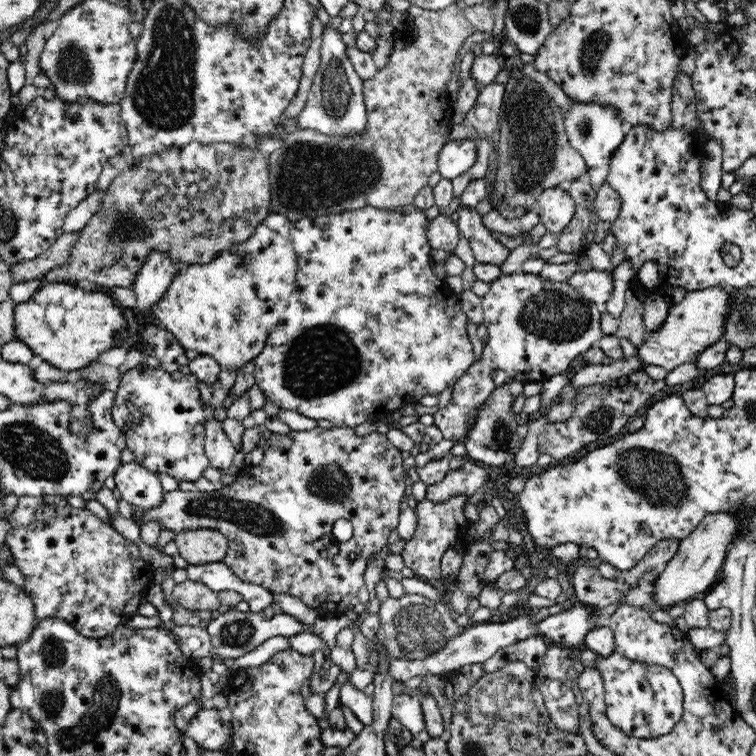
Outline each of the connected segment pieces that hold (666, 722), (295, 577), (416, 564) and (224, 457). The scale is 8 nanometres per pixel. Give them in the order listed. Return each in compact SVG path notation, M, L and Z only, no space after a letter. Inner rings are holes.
M588 648L578 649L579 666L597 668L603 678L603 702L613 726L634 738L660 738L670 734L682 718L684 695L678 678L660 664L639 663L614 651L603 657Z
M320 427L312 428L311 430L291 431L290 434L274 434L272 433L265 444L262 445L264 450L264 459L261 464L253 466L245 466L238 473L236 480L225 486L215 488L212 492L195 491L182 491L181 489L164 493L162 502L151 509L139 509L133 507L133 520L138 525L148 524L150 520L157 520L160 522L162 530L170 530L173 533L181 531L197 530L197 529L218 529L222 534L228 537L229 548L224 562L238 575L238 578L244 582L254 582L258 586L263 586L273 594L290 594L291 596L298 597L304 604L317 610L319 616L346 615L356 604L367 604L368 590L364 583L364 571L366 570L367 560L372 553L378 553L381 549L386 550L388 547L388 536L390 531L396 529L398 526L398 518L400 514L400 500L405 495L404 490L404 465L401 451L390 443L386 434L378 433L375 431L365 436L356 435L356 431L350 427L334 427L332 429L322 429ZM346 518L353 524L352 537L348 542L339 542L340 548L338 553L333 557L324 557L319 550L314 548L314 542L318 538L326 536L335 540L332 535L332 526L336 520Z
M465 494L452 496L446 502L438 504L425 498L417 501L413 509L417 516L417 529L411 540L406 541L406 546L401 552L404 566L413 570L415 576L422 580L438 584L441 579L441 558L448 547L458 546L468 536L467 530L473 522L468 521L464 514L465 504L468 502Z
M212 418L204 424L205 443L204 450L209 458L209 463L217 469L229 468L237 454L236 448L228 435L224 432L221 422Z

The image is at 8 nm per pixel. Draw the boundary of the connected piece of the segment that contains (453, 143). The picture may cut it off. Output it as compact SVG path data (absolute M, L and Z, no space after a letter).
M449 140L444 143L438 155L441 178L455 179L468 174L477 159L477 146L473 140Z

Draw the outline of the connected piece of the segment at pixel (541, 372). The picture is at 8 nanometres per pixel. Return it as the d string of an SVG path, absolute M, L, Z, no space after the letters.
M517 272L496 278L489 285L489 292L481 298L484 309L483 324L488 331L488 341L483 346L482 356L475 360L452 386L452 398L448 404L433 414L433 424L442 431L444 439L460 440L460 436L466 432L468 414L488 399L490 391L496 387L491 378L496 369L503 370L522 384L544 381L567 371L575 356L584 354L592 346L597 346L605 335L601 329L602 307L584 298L578 290L566 282L552 282L539 275Z

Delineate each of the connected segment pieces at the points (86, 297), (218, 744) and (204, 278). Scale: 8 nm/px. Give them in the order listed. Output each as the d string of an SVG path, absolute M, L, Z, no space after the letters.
M45 283L26 302L15 306L16 338L28 345L35 355L67 373L87 367L109 348L121 347L128 338L128 322L115 298L104 292L86 292L73 283Z
M214 706L200 709L186 728L185 734L202 747L202 750L221 750L232 736L233 727L224 722Z
M260 223L254 234L242 244L232 246L208 264L188 265L186 272L178 272L166 294L152 308L159 326L170 331L187 350L212 355L223 370L240 370L248 361L254 360L266 346L267 338L280 316L288 307L289 296L295 289L298 262L290 240Z

